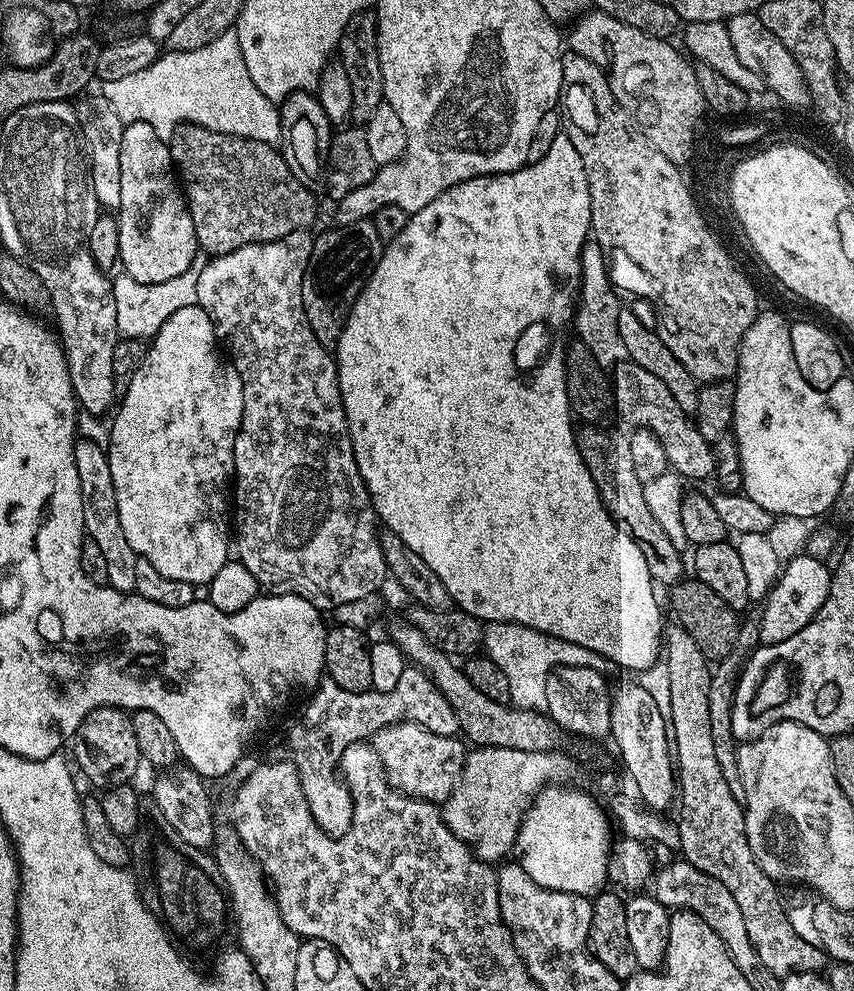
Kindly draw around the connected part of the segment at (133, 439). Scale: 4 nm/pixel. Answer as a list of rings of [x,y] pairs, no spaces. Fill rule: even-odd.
[[[199,304],[175,310],[151,338],[144,361],[127,381],[128,389],[123,389],[106,443],[122,534],[139,559],[148,560],[154,570],[197,586],[211,582],[230,558],[230,481],[234,476],[234,438],[244,405],[242,378],[235,364],[216,353],[216,347],[212,320]]]

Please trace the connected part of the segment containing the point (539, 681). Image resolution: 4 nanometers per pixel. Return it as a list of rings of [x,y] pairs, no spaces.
[[[514,622],[485,623],[482,648],[494,666],[506,674],[506,679],[510,682],[510,701],[517,708],[547,709],[546,682],[548,675],[556,668],[586,666],[595,672],[604,672],[606,668],[604,657],[586,650],[586,646],[578,646],[574,642],[566,642],[562,638],[554,638],[550,634]]]

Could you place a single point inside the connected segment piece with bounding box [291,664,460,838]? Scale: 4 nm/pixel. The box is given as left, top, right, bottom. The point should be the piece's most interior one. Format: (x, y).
(331, 712)

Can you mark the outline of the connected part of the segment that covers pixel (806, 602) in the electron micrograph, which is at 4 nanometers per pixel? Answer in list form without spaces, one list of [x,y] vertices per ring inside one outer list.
[[[801,554],[793,557],[781,567],[780,577],[776,579],[776,585],[769,592],[767,600],[763,601],[764,613],[758,616],[760,644],[777,644],[794,634],[798,634],[798,630],[802,630],[802,626],[810,623],[818,614],[818,610],[822,610],[822,602],[826,602],[832,585],[832,572],[826,565],[828,564],[823,559]]]

